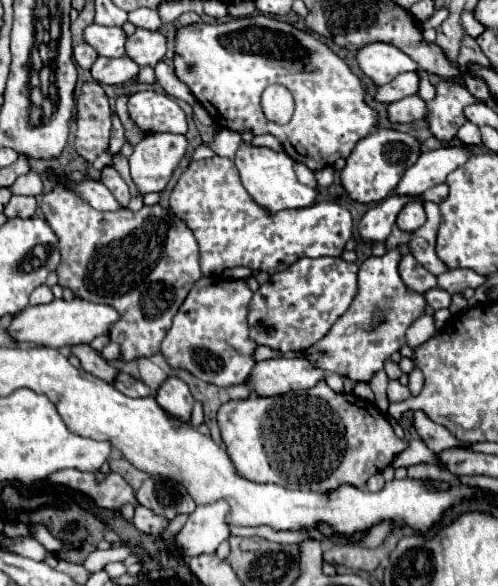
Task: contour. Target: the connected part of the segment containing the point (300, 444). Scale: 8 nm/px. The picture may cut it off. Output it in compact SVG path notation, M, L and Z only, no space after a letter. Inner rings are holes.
M324 380L306 392L226 402L218 410L218 426L240 476L292 490L326 492L340 484L364 488L372 474L382 472L408 446L396 438L376 404L354 394L338 394Z

